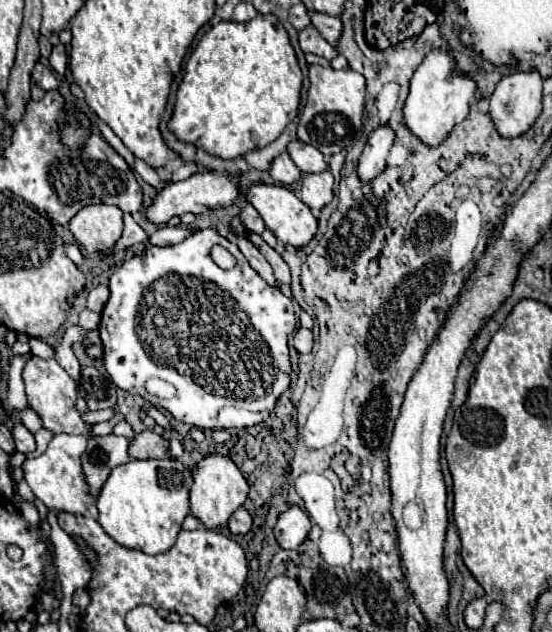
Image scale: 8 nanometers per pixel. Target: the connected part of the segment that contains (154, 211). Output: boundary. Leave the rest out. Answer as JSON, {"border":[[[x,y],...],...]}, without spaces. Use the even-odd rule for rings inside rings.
{"border":[[[199,172],[199,174],[193,174],[191,178],[187,178],[183,182],[167,184],[163,190],[159,190],[157,196],[151,200],[151,204],[147,206],[147,212],[145,212],[147,214],[147,222],[151,222],[151,224],[167,224],[173,216],[183,216],[187,212],[203,214],[203,212],[213,210],[213,208],[229,206],[229,204],[233,204],[237,194],[239,194],[239,190],[235,186],[233,176],[217,174],[217,172]]]}

